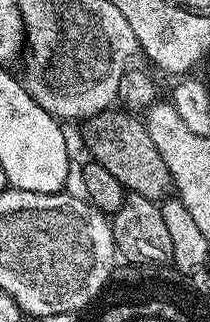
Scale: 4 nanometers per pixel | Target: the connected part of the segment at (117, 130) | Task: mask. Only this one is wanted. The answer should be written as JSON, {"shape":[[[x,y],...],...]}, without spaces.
{"shape":[[[105,110],[88,122],[89,131],[85,141],[89,155],[110,171],[128,192],[143,195],[149,200],[162,200],[172,190],[169,168],[147,133],[144,120],[134,119],[136,116],[126,110],[118,110]]]}

